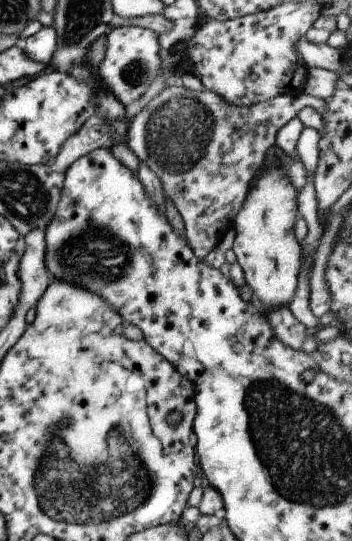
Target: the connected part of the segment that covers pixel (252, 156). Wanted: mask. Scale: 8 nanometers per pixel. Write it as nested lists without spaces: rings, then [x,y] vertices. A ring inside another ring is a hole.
[[[180,83],[174,84],[172,86],[165,86],[154,98],[148,100],[148,104],[134,114],[134,118],[130,120],[130,124],[127,126],[127,133],[125,134],[125,142],[130,148],[130,150],[137,156],[139,162],[142,162],[148,170],[152,170],[152,174],[157,174],[158,180],[160,180],[160,188],[166,198],[170,200],[180,218],[182,218],[184,226],[184,234],[186,239],[186,244],[188,248],[192,250],[192,254],[196,255],[196,258],[203,259],[218,242],[223,237],[226,231],[230,231],[234,223],[234,216],[236,212],[240,210],[242,206],[242,200],[246,196],[246,190],[248,190],[248,182],[252,180],[252,176],[256,174],[256,170],[263,165],[263,160],[265,159],[265,153],[268,148],[274,145],[274,138],[276,137],[276,132],[288,122],[292,120],[299,110],[302,110],[304,106],[310,106],[310,108],[315,109],[315,111],[320,115],[326,112],[326,104],[322,99],[311,97],[310,95],[278,95],[268,99],[268,102],[257,102],[253,103],[252,106],[232,106],[228,102],[224,102],[223,98],[213,91],[202,89],[202,90],[190,90],[183,87]]]

